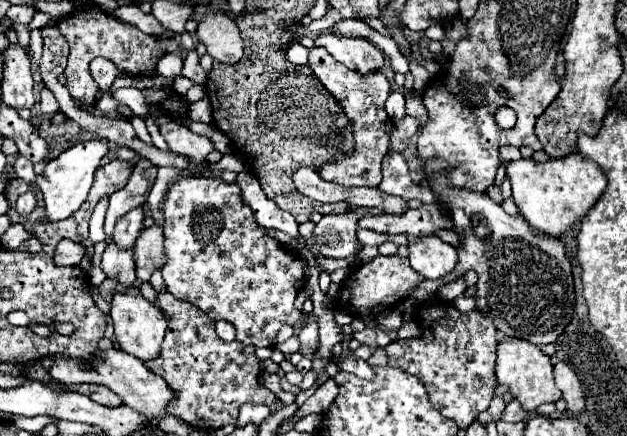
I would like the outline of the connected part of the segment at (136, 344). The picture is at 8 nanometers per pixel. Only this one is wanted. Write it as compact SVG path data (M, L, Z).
M116 292L112 298L112 322L114 322L114 334L120 342L120 348L140 360L152 360L156 356L160 356L160 344L164 340L166 334L166 320L162 316L162 312L148 302L144 296L130 296L130 294L122 294Z

